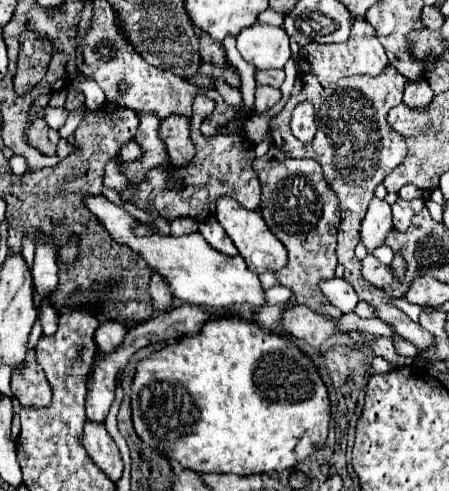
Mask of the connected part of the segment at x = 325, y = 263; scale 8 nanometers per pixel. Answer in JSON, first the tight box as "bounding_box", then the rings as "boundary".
{"bounding_box":[254,148,340,318],"boundary":[[[270,148],[262,158],[254,160],[254,170],[262,184],[262,212],[272,234],[286,246],[288,264],[276,272],[282,286],[294,292],[298,304],[308,306],[312,312],[340,318],[328,298],[320,290],[320,280],[332,278],[336,268],[336,230],[340,220],[340,210],[336,206],[336,194],[326,186],[320,164],[316,160],[292,160],[280,148]]]}

